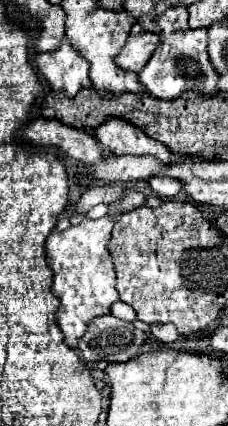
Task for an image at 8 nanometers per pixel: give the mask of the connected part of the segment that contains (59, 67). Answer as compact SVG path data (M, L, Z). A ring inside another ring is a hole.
M66 37L60 49L52 53L38 53L36 65L48 79L52 91L64 91L70 99L80 89L92 89L92 81L88 77L88 61L68 45Z

